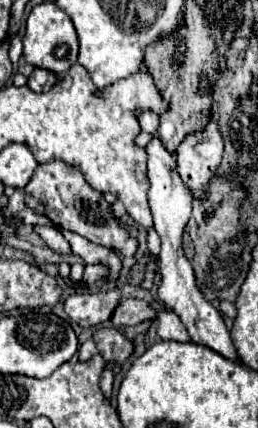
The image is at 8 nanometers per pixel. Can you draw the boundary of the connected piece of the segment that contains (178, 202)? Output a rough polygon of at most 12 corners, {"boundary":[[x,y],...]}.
{"boundary":[[147,144],[149,206],[161,236],[159,300],[193,342],[229,360],[223,316],[195,286],[181,234],[193,196],[175,156]]}

